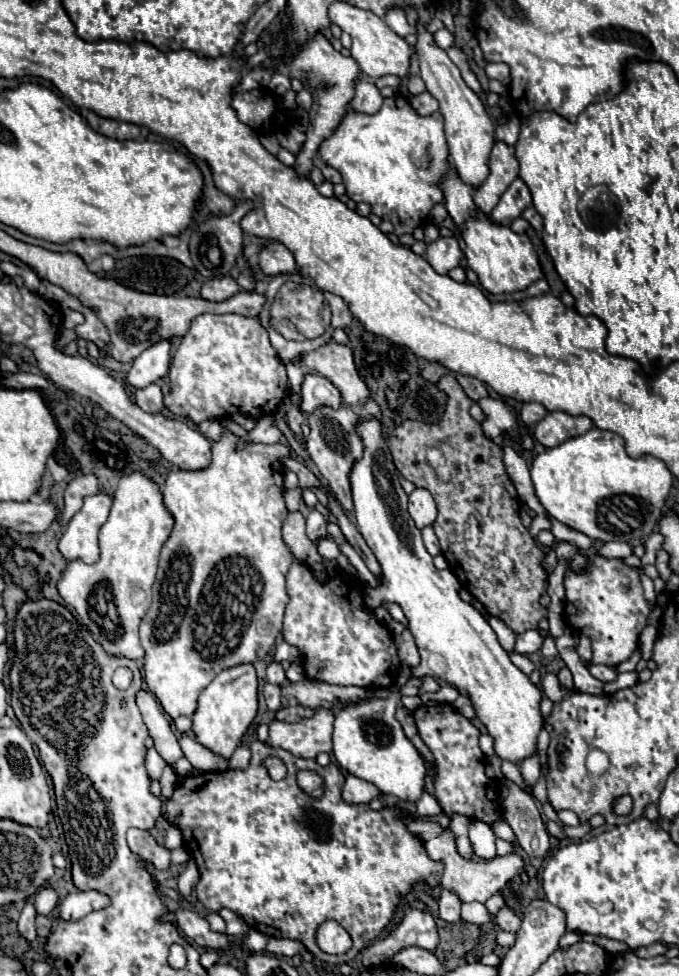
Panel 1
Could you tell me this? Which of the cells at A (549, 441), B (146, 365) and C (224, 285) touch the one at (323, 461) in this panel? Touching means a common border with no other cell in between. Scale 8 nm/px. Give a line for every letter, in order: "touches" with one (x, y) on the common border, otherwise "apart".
A: apart
B: apart
C: apart

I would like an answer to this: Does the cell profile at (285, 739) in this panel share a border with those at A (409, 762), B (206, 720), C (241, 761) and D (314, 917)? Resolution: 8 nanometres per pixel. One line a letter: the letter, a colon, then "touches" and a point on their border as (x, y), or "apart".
A: touches (332, 733)
B: apart
C: apart
D: touches (289, 751)

